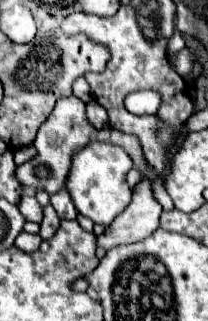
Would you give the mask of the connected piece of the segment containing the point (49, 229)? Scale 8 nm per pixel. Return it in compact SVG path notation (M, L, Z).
M50 204L44 206L44 220L42 220L42 224L40 224L40 236L42 236L44 240L46 240L46 238L52 238L54 232L58 230L58 226L60 226L58 214L52 210Z

